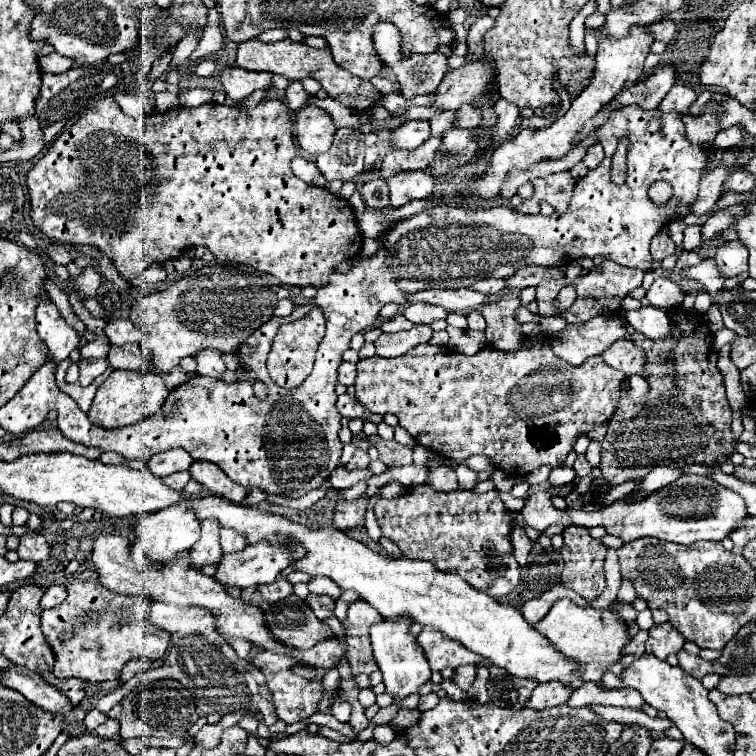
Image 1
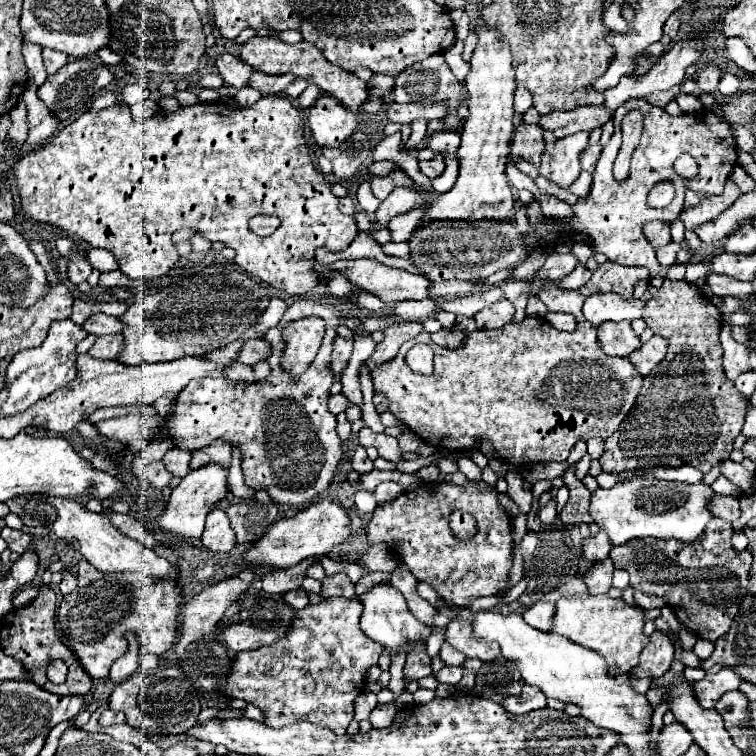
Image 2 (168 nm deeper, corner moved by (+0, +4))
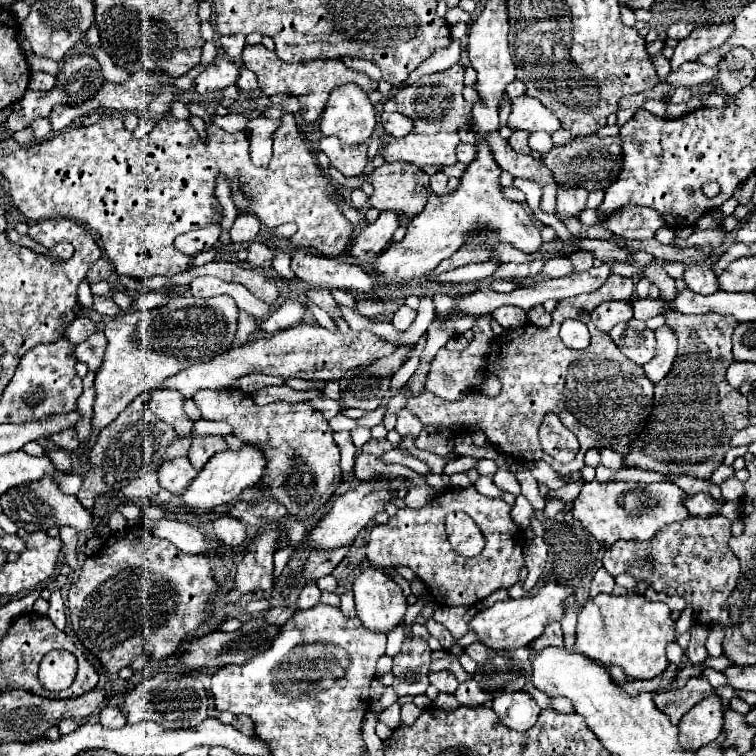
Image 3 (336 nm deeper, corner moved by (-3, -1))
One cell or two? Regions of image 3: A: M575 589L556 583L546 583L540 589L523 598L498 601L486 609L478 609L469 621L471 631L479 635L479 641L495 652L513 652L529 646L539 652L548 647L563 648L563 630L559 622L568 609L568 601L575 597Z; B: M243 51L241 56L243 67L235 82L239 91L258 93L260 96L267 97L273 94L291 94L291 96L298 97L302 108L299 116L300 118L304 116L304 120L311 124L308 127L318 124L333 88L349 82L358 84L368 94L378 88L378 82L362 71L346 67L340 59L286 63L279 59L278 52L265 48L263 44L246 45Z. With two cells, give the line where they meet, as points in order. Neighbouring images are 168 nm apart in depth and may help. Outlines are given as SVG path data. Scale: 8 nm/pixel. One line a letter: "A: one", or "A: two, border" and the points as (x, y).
A: two, border (558, 622), (551, 621), (543, 629), (543, 632), (528, 645)
B: two, border (243, 67), (249, 69), (256, 77), (258, 92)

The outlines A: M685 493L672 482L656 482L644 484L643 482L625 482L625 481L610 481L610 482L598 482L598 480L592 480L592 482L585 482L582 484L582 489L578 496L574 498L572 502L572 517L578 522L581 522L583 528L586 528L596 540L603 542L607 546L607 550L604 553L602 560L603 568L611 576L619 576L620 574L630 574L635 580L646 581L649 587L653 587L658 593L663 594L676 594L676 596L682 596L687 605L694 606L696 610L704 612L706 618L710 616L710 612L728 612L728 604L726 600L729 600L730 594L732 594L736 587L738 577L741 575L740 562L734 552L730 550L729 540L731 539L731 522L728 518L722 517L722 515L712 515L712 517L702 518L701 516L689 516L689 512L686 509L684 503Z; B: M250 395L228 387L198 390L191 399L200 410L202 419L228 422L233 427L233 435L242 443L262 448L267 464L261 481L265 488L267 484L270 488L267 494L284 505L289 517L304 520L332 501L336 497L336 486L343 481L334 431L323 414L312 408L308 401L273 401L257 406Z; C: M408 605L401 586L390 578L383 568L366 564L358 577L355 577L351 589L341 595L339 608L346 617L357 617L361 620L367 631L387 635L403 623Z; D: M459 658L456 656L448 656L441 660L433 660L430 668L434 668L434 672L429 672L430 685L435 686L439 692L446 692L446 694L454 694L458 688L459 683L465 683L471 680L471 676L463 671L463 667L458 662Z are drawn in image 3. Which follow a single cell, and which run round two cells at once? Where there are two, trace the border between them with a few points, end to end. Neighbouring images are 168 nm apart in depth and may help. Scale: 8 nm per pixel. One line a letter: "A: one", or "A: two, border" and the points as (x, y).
A: two, border (689, 516), (681, 522), (673, 521), (663, 526), (650, 539), (618, 539), (607, 547)
B: one
C: two, border (350, 589), (354, 603), (357, 616)
D: two, border (435, 671), (447, 669), (459, 682)

